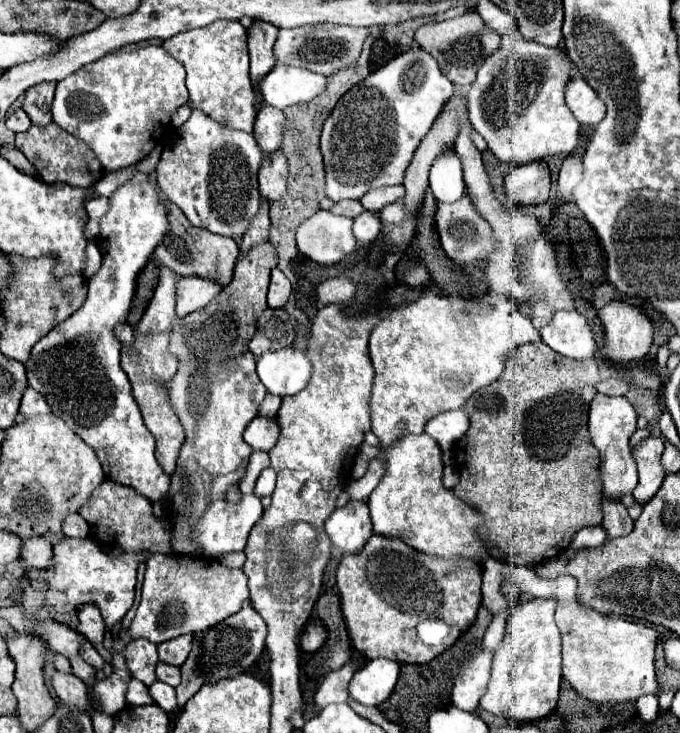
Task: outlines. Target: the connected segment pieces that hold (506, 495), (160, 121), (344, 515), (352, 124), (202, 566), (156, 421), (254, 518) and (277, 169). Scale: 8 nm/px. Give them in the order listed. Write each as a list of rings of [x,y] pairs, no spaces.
[[[545,343],[539,345],[525,345],[525,347],[517,347],[517,351],[511,351],[505,363],[505,369],[501,373],[501,377],[491,383],[489,387],[477,391],[467,403],[465,403],[465,411],[471,419],[471,427],[467,431],[465,437],[459,439],[457,447],[455,447],[455,467],[459,471],[461,483],[453,489],[453,493],[465,501],[469,507],[477,509],[483,515],[483,527],[479,527],[479,537],[485,541],[487,551],[491,553],[493,559],[511,563],[511,565],[537,565],[545,559],[557,557],[561,555],[573,541],[573,535],[585,527],[585,525],[599,525],[601,523],[601,477],[599,477],[599,453],[595,451],[589,431],[587,431],[587,409],[589,403],[593,399],[593,395],[597,393],[597,389],[593,387],[595,383],[599,383],[599,371],[597,371],[597,363],[577,363],[577,359],[565,359],[563,355],[557,355],[555,351],[549,351],[549,347],[545,347]]]
[[[145,45],[131,51],[109,53],[59,81],[51,113],[53,121],[61,129],[85,141],[93,149],[105,171],[117,171],[143,161],[159,141],[159,135],[153,135],[155,127],[169,125],[171,113],[187,101],[189,93],[185,87],[183,65],[175,61],[163,45]]]
[[[349,503],[341,509],[335,509],[325,521],[325,533],[329,535],[333,549],[339,549],[339,555],[359,553],[373,535],[367,505]]]
[[[419,47],[405,51],[387,65],[371,73],[357,87],[351,87],[327,117],[321,131],[321,155],[325,161],[325,195],[331,201],[361,199],[367,191],[383,185],[401,185],[403,173],[409,167],[419,141],[427,135],[433,121],[443,109],[443,103],[455,93],[453,83],[439,71],[437,61]]]
[[[155,553],[147,559],[147,571],[145,571],[145,581],[143,581],[143,593],[141,593],[141,603],[137,607],[135,619],[131,623],[129,633],[135,639],[149,639],[153,643],[169,641],[173,637],[185,635],[185,633],[203,633],[215,623],[221,623],[221,619],[237,613],[243,603],[249,601],[249,589],[247,589],[247,575],[243,569],[231,569],[225,567],[217,559],[205,559],[203,555],[161,555]]]
[[[135,329],[133,341],[129,345],[123,345],[123,349],[121,349],[121,369],[127,373],[127,377],[131,381],[133,397],[141,409],[145,427],[151,431],[151,435],[157,441],[157,449],[155,449],[157,461],[167,475],[173,475],[181,445],[185,441],[185,431],[183,431],[183,425],[171,405],[169,387],[165,387],[177,371],[177,359],[169,351],[169,339],[171,339],[171,331],[145,335]]]
[[[243,495],[239,503],[231,503],[227,499],[209,501],[209,507],[203,511],[203,515],[193,525],[191,541],[207,557],[223,557],[227,553],[243,551],[247,545],[249,531],[261,519],[261,515],[263,515],[263,505],[255,495]]]
[[[281,149],[263,157],[259,167],[259,191],[265,199],[279,199],[287,189],[287,159]]]

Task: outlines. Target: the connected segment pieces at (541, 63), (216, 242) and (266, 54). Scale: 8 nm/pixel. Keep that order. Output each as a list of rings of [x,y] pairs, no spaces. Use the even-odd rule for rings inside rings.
[[[519,41],[511,49],[501,47],[485,59],[467,93],[469,121],[499,161],[525,165],[559,153],[569,155],[577,147],[581,125],[563,97],[563,87],[573,73],[575,67],[563,49],[549,49],[529,41]]]
[[[173,203],[167,205],[169,211],[169,221],[171,221],[171,229],[169,235],[165,235],[161,247],[157,247],[155,257],[171,267],[177,275],[185,275],[185,277],[203,277],[203,279],[211,279],[221,287],[227,287],[227,283],[233,279],[233,267],[235,261],[239,257],[239,247],[231,237],[221,237],[221,235],[209,235],[209,231],[197,231],[197,227],[193,227],[185,215],[181,215],[181,209]]]
[[[255,21],[249,29],[247,29],[247,37],[249,37],[249,55],[251,55],[251,81],[255,85],[255,95],[257,95],[257,105],[261,105],[261,93],[257,89],[259,81],[277,65],[277,59],[273,55],[273,45],[277,39],[279,29],[273,27],[271,23],[261,23]]]

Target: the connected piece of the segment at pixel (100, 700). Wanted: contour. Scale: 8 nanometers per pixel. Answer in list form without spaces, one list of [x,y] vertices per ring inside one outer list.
[[[113,653],[113,671],[105,679],[97,679],[93,685],[93,697],[99,709],[107,715],[117,715],[125,707],[125,693],[131,679],[127,661],[121,653]]]

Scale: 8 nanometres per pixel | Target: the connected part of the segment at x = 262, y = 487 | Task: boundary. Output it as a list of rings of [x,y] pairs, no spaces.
[[[271,467],[263,469],[263,473],[261,473],[259,479],[257,479],[257,485],[255,485],[255,491],[253,491],[253,493],[255,493],[257,497],[269,497],[269,495],[273,495],[275,479],[277,479],[275,469],[271,469]]]

